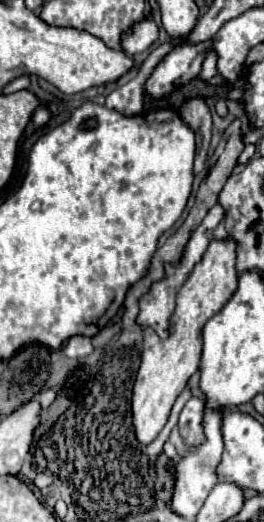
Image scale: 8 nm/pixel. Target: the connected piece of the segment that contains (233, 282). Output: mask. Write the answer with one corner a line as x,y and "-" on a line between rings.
233,238
227,240
211,240
207,252
201,262
193,268
187,282
177,294
177,306
171,318
169,338
161,340
151,328
143,330
143,356
137,372
137,380
133,386
133,426
135,436
141,444
153,442
153,438
165,426
171,406
175,398
185,390
191,374
197,372
201,360
201,330
205,322
229,302
229,298
237,292
239,272
235,268
237,260
237,242

